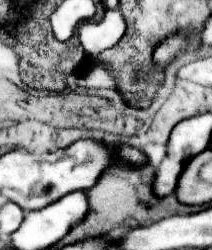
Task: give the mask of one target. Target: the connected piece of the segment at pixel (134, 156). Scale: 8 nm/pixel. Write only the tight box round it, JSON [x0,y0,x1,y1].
[114,146,146,166]

